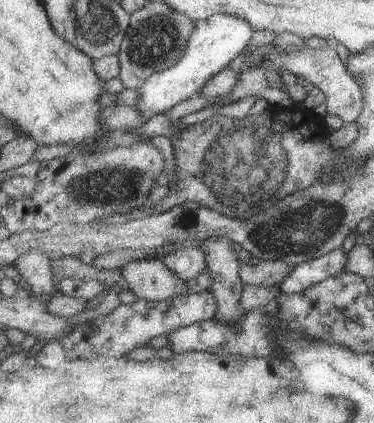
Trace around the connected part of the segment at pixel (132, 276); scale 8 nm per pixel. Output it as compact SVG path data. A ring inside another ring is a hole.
M161 258L134 260L120 269L128 288L139 299L164 301L188 293L188 281L175 274Z

